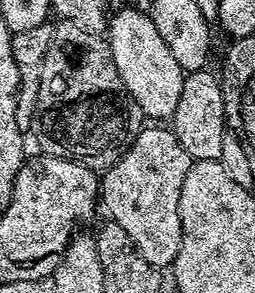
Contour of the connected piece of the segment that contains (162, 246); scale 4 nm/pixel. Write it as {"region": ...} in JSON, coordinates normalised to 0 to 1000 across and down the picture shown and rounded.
{"region":[[[580,423],[553,444],[525,491],[443,567],[400,594],[400,703],[424,713],[420,741],[443,758],[478,765],[510,819],[557,860],[584,908],[616,915],[671,911],[675,891],[698,874],[698,846],[714,833],[714,751],[706,747],[706,686],[714,683],[714,628],[729,594],[745,587],[761,543],[698,491],[671,440],[643,444],[627,423]]]}

